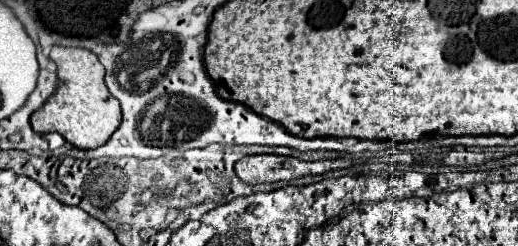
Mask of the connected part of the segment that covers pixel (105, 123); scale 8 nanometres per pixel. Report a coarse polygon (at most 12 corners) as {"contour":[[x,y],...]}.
{"contour":[[53,46],[61,80],[31,116],[59,132],[97,148],[121,124],[105,68],[85,48]]}

